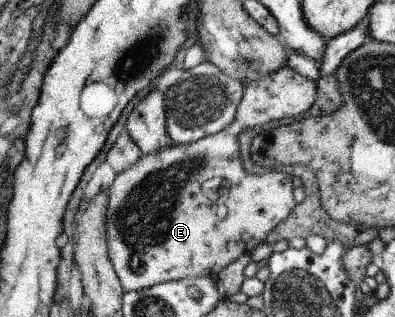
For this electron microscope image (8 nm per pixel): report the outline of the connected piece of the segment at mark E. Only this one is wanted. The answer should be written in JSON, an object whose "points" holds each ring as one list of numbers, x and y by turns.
{"points":[[285,65,283,69,257,81,243,82,243,97,234,121,223,131,188,144,174,144,153,155,142,155,129,169,117,173,107,203,107,241,110,259,125,292,132,292,187,277,215,278,239,257,266,242,297,203,292,176,255,164,250,158,252,140,281,121,307,111,317,94,317,82]]}

